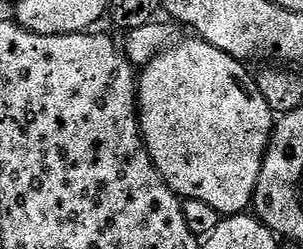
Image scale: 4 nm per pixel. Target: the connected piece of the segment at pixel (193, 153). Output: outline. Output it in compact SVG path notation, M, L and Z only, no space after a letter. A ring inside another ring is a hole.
M198 39L190 40L183 41L180 45L178 43L172 44L164 49L163 52L158 53L147 65L142 66L141 72L137 77L139 130L143 133L143 142L157 167L157 171L161 175L163 184L168 185L178 197L188 201L209 203L209 207L213 207L213 211L217 211L220 215L243 215L252 208L255 200L257 175L261 173L261 163L267 150L267 144L271 141L271 132L275 129L277 117L255 85L252 74L247 74L248 66L244 62L225 55L225 51L217 51L217 47L213 47L209 43Z

